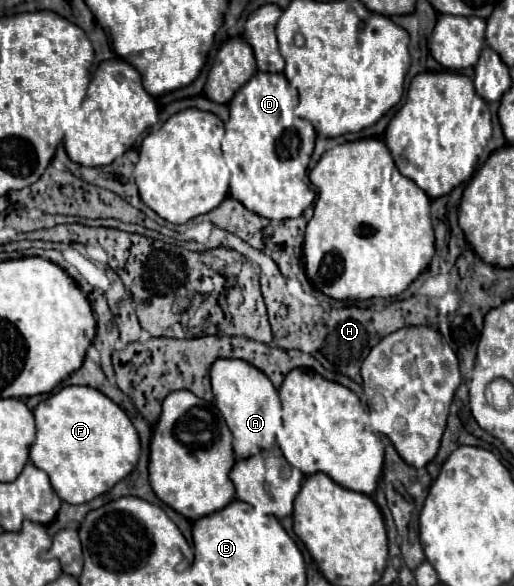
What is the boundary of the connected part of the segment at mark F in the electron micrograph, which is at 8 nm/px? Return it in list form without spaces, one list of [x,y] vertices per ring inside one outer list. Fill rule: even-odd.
[[[69,385],[33,411],[37,439],[31,445],[29,459],[49,475],[49,481],[61,501],[71,505],[87,503],[115,483],[125,479],[139,461],[139,435],[125,411],[91,387]]]

